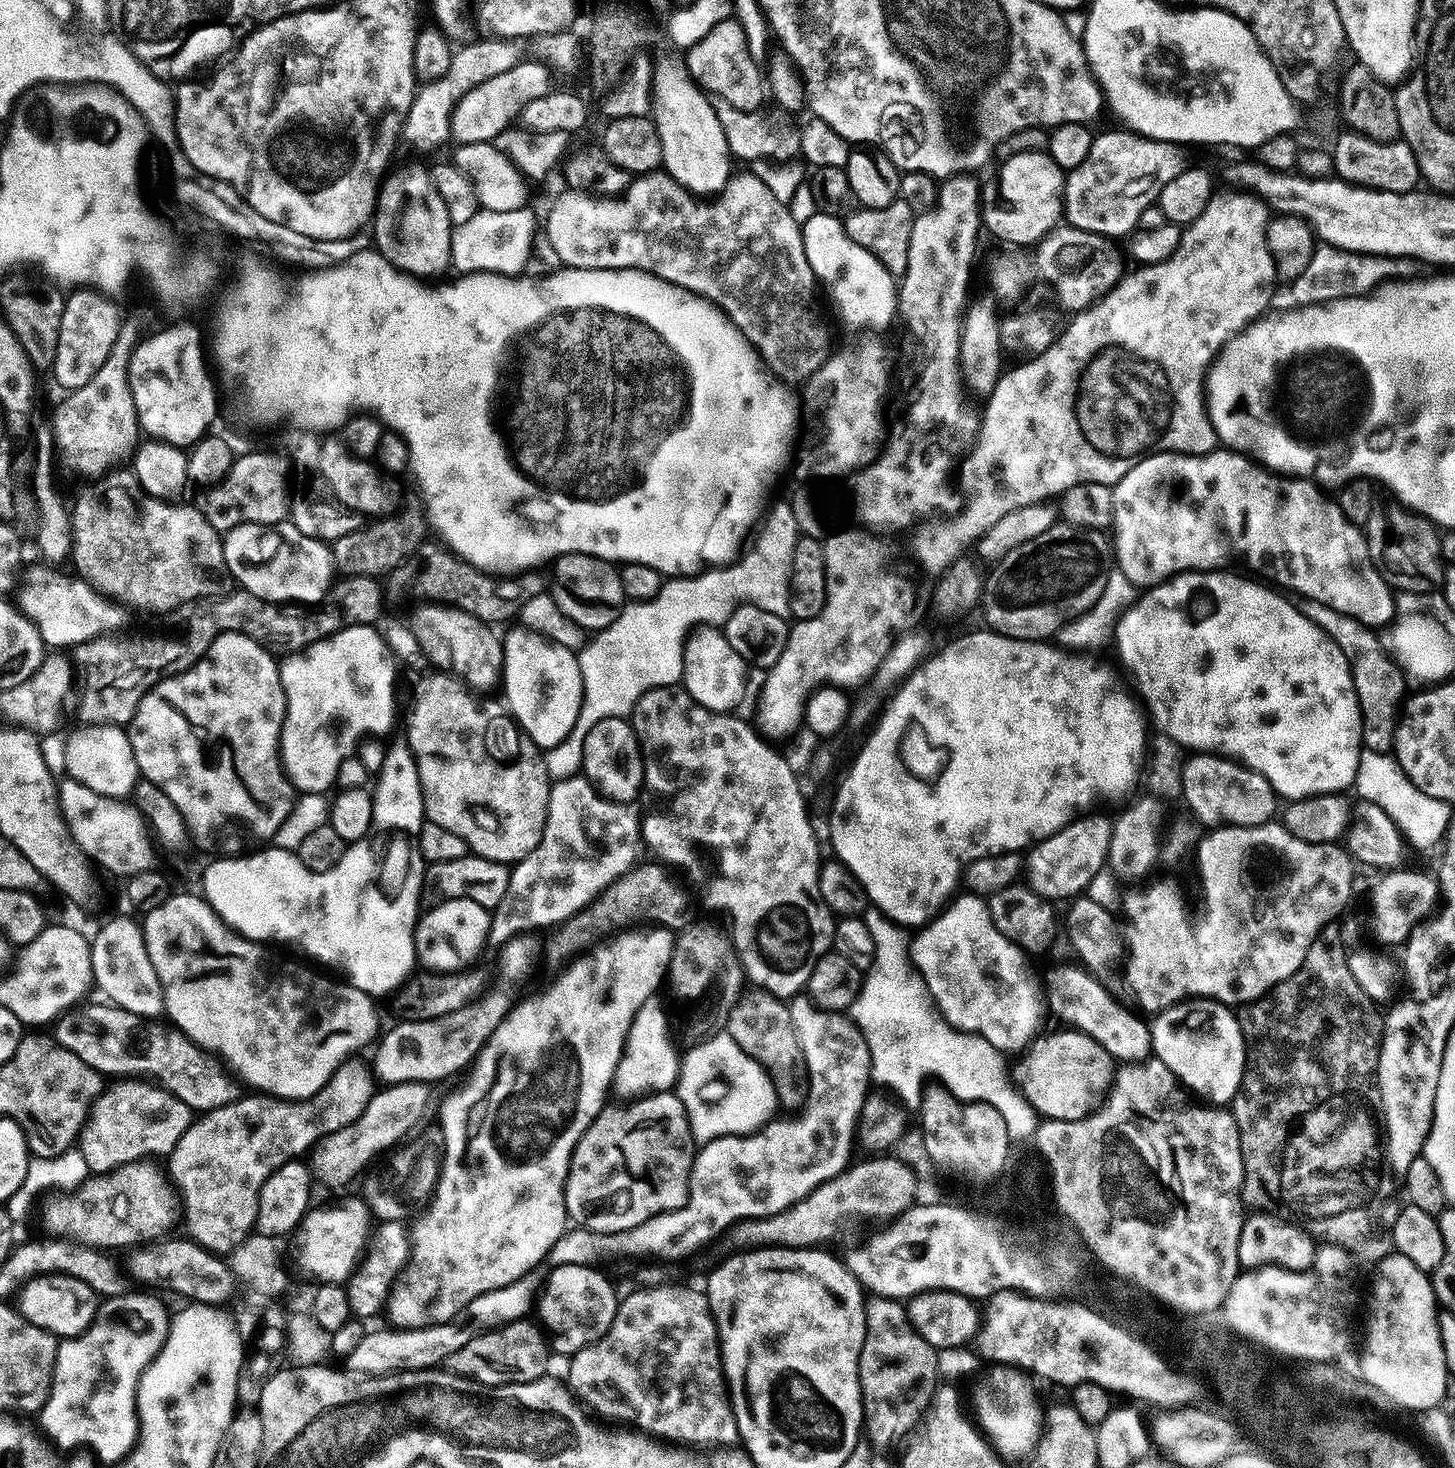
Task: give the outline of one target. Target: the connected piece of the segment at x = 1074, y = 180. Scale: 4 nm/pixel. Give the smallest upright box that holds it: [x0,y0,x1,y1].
[1063,131,1186,238]

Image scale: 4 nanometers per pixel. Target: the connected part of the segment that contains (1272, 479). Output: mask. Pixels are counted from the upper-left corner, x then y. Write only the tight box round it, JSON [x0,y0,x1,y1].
[1110,452,1396,630]

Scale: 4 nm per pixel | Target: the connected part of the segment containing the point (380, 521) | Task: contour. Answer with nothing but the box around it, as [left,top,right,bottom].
[331,490,426,578]

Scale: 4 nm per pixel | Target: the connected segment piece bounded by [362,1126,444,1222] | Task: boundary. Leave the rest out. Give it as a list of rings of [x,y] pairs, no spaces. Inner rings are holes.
[[[433,1126],[426,1129],[417,1140],[411,1140],[409,1139],[407,1143],[397,1147],[391,1153],[392,1161],[389,1162],[384,1176],[372,1176],[364,1184],[363,1199],[377,1221],[407,1221],[408,1215],[412,1212],[412,1200],[427,1201],[436,1191],[436,1184],[440,1181],[440,1166],[444,1150],[443,1131]]]

